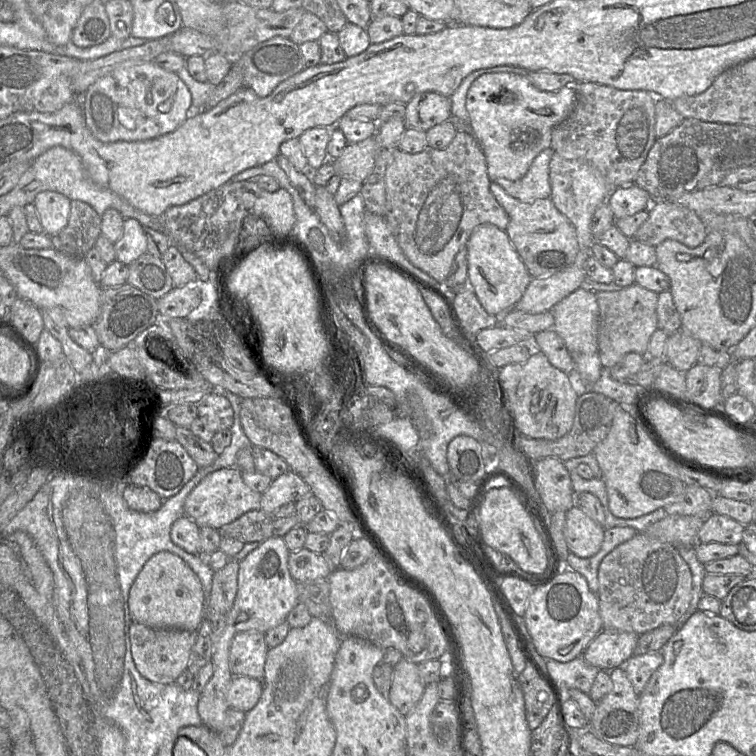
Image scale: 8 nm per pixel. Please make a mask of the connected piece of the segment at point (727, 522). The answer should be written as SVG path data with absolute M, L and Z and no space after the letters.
M712 512L698 532L698 542L738 545L742 542L744 528L745 525L727 515Z

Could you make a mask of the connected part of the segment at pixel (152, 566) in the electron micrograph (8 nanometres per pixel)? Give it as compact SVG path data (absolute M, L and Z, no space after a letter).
M161 551L145 563L128 596L132 622L154 629L197 631L205 618L205 596L198 576L179 556Z

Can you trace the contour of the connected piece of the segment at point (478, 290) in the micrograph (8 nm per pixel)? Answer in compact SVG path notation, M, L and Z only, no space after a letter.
M481 224L473 230L466 246L467 284L489 314L502 316L521 299L532 277L505 230L492 224Z

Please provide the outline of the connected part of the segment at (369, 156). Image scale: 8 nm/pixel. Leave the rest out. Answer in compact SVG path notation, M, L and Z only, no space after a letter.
M369 137L355 144L347 144L341 155L333 160L336 174L364 182L373 170L375 155L374 137Z

